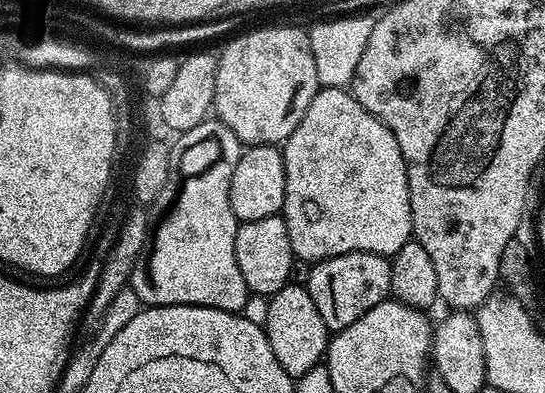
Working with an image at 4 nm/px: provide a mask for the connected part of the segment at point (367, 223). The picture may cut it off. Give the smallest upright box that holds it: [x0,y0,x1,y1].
[282,86,412,264]

